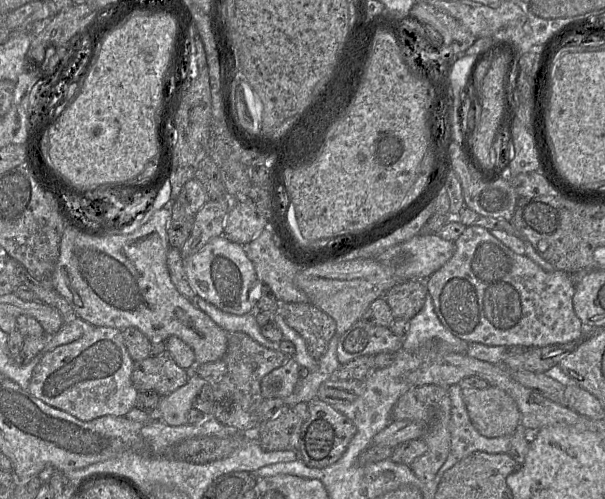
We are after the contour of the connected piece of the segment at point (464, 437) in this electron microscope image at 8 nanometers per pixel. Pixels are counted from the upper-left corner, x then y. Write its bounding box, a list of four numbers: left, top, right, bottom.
[448,385,511,461]

